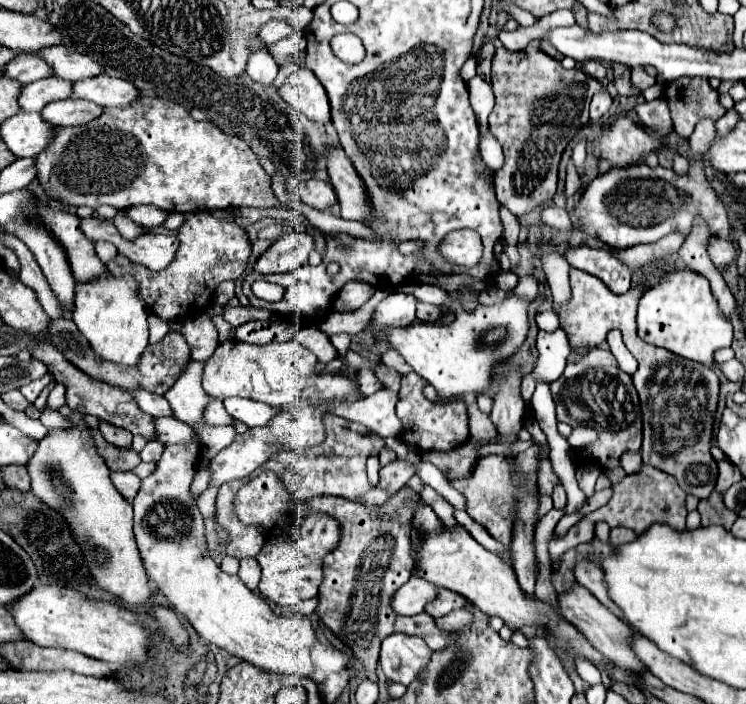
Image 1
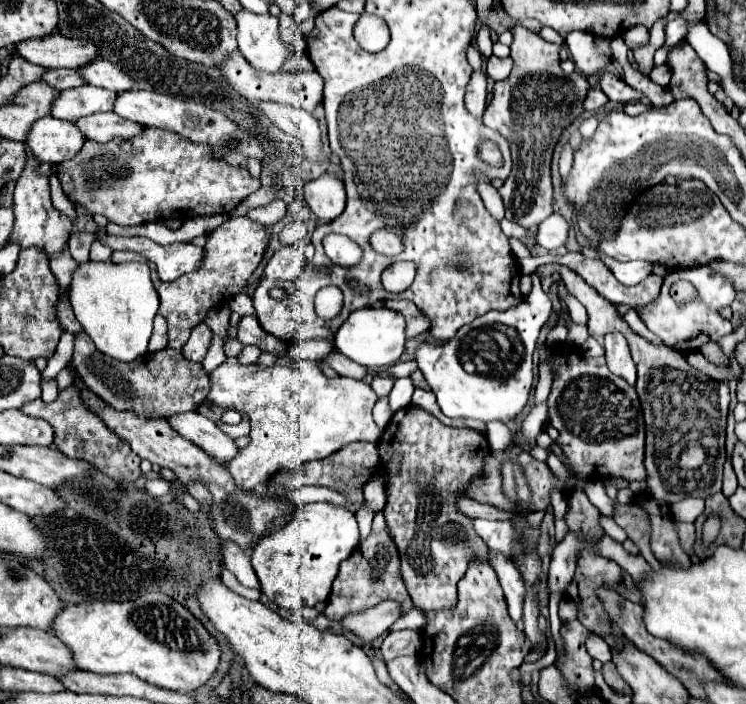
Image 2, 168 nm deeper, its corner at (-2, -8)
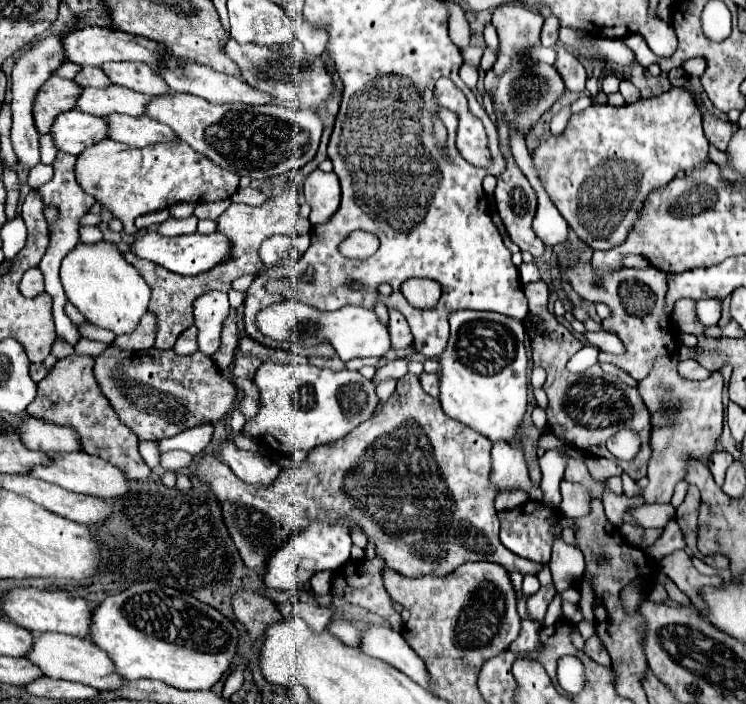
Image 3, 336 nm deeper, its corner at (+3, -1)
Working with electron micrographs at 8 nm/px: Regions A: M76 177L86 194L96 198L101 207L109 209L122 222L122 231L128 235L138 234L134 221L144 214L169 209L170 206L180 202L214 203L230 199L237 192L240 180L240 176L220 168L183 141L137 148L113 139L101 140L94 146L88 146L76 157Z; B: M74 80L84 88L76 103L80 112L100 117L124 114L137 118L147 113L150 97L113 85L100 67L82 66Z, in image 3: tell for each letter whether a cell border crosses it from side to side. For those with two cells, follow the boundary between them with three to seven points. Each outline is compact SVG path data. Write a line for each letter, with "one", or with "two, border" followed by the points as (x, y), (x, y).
A: one
B: two, border (112, 85), (106, 87), (87, 86), (84, 89)

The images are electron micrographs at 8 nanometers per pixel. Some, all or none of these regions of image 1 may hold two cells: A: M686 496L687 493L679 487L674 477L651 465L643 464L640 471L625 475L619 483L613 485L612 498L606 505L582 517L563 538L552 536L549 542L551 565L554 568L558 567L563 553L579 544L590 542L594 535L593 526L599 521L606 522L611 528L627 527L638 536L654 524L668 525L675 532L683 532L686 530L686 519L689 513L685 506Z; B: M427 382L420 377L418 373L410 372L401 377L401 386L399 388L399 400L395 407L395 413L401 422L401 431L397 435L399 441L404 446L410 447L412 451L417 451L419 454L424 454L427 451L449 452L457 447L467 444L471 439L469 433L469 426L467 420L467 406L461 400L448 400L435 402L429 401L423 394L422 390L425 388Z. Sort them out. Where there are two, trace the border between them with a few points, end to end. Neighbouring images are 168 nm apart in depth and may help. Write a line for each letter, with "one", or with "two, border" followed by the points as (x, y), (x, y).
A: one
B: one

